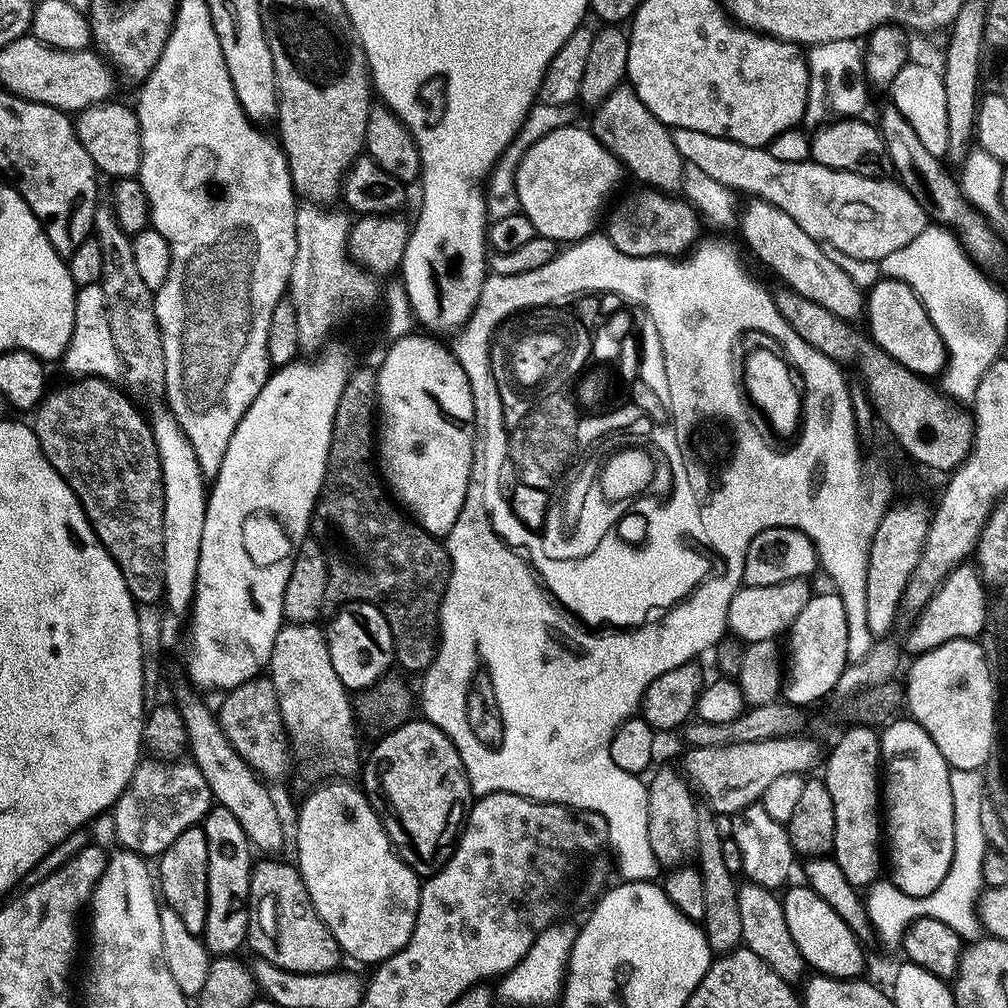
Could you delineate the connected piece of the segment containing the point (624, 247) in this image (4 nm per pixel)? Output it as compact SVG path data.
M644 190L633 196L624 196L616 205L611 205L608 216L608 241L622 254L631 256L670 256L679 257L687 253L701 239L700 213L688 202L676 194L667 191Z

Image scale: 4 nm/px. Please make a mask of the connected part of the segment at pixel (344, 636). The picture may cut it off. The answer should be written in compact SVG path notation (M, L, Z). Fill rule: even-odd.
M349 601L327 625L325 636L334 672L349 691L355 692L379 683L389 671L395 655L393 638L385 615L370 603Z

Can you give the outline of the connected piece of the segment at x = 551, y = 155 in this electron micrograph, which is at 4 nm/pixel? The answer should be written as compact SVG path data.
M572 127L555 128L553 132L530 145L523 158L515 165L519 211L523 212L526 218L530 218L530 222L534 222L534 230L538 236L545 236L557 242L575 242L597 231L596 219L599 218L600 211L601 216L605 211L609 203L608 195L615 190L616 183L620 180L620 172L622 173L620 160L591 130L587 127Z

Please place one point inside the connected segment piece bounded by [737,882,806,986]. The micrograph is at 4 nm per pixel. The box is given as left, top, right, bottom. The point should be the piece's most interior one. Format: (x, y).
(764, 931)

